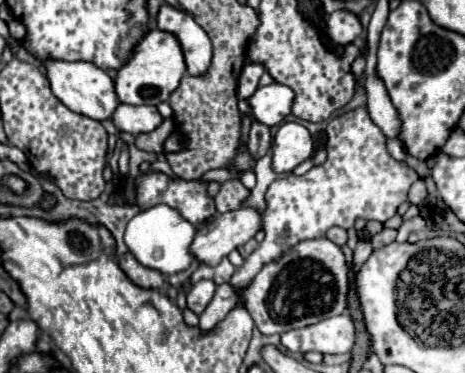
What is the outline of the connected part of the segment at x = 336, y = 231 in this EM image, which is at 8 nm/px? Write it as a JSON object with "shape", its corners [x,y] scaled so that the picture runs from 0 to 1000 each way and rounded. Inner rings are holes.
{"shape":[[[712,609],[712,614],[699,625],[699,635],[703,635],[708,646],[716,646],[720,657],[729,657],[729,662],[738,662],[738,657],[746,651],[746,619],[733,614],[733,609]]]}

